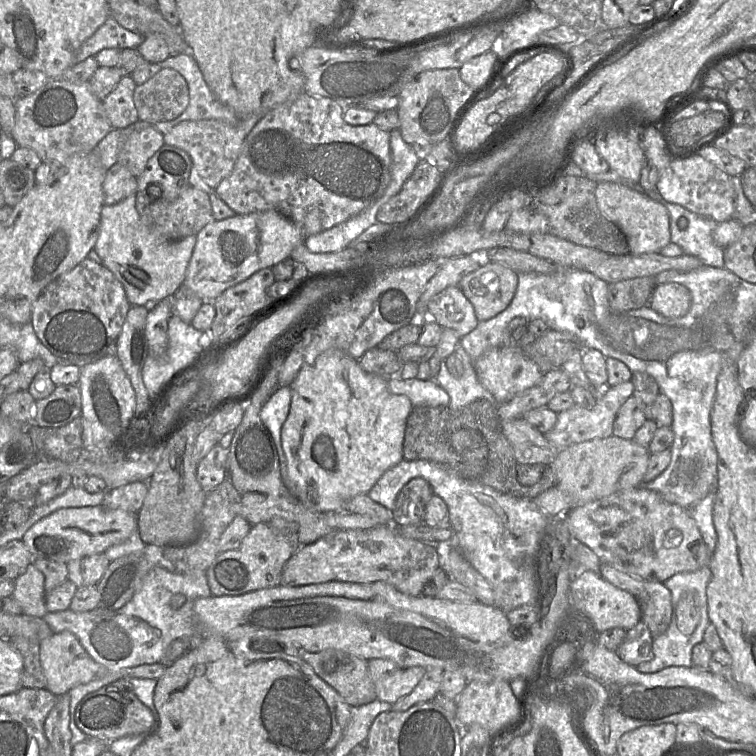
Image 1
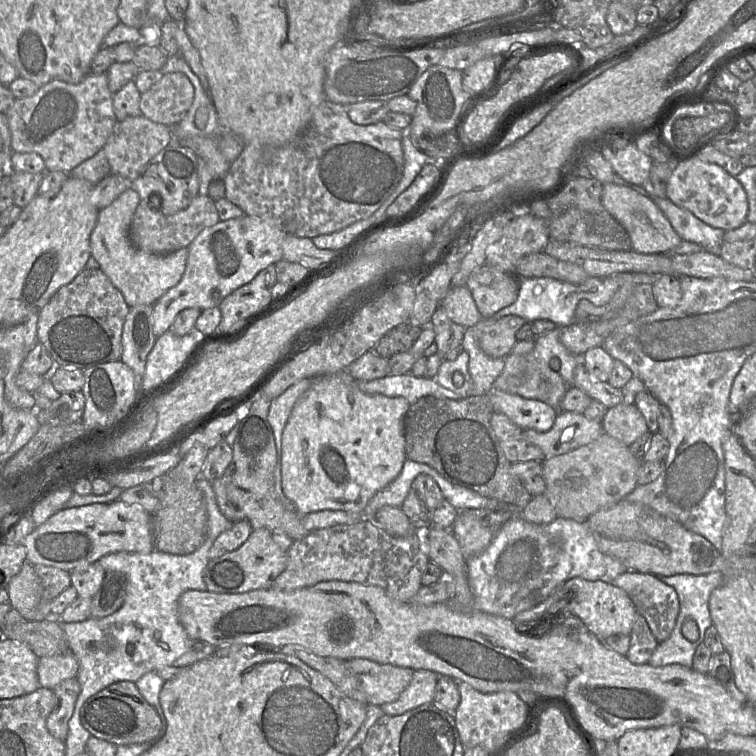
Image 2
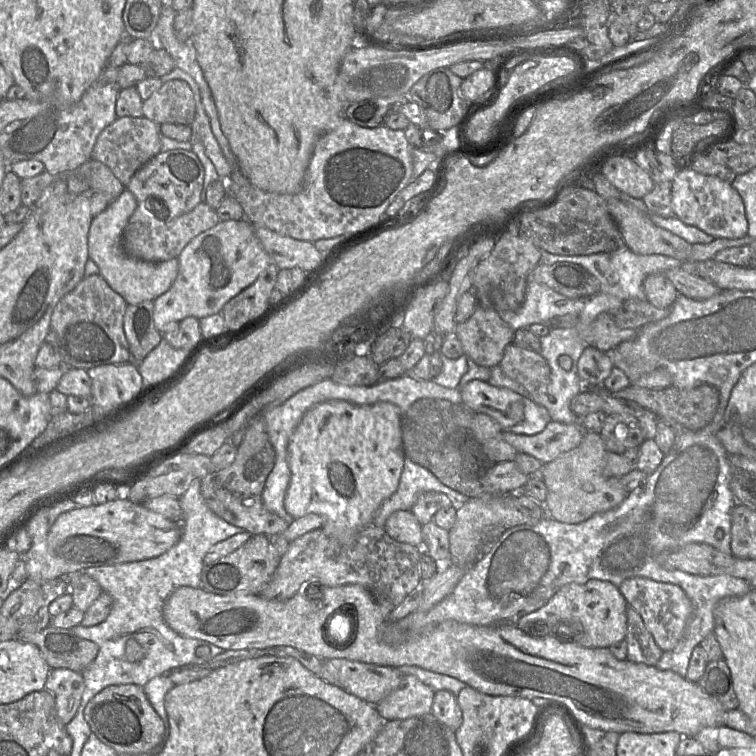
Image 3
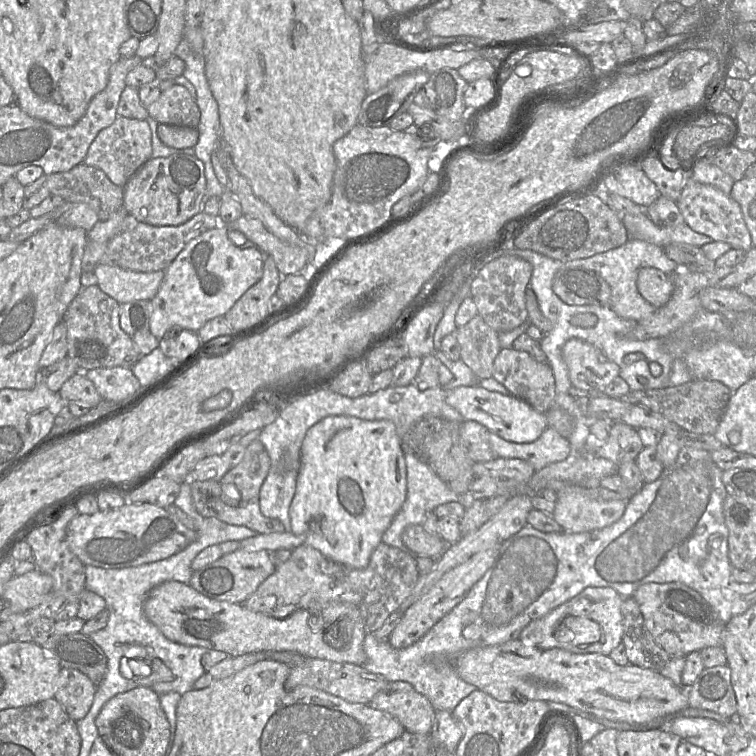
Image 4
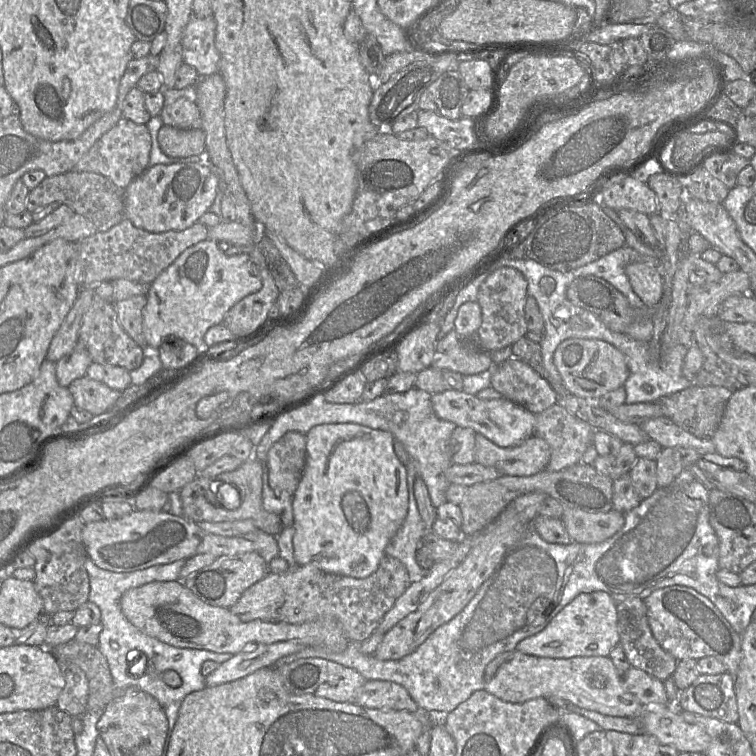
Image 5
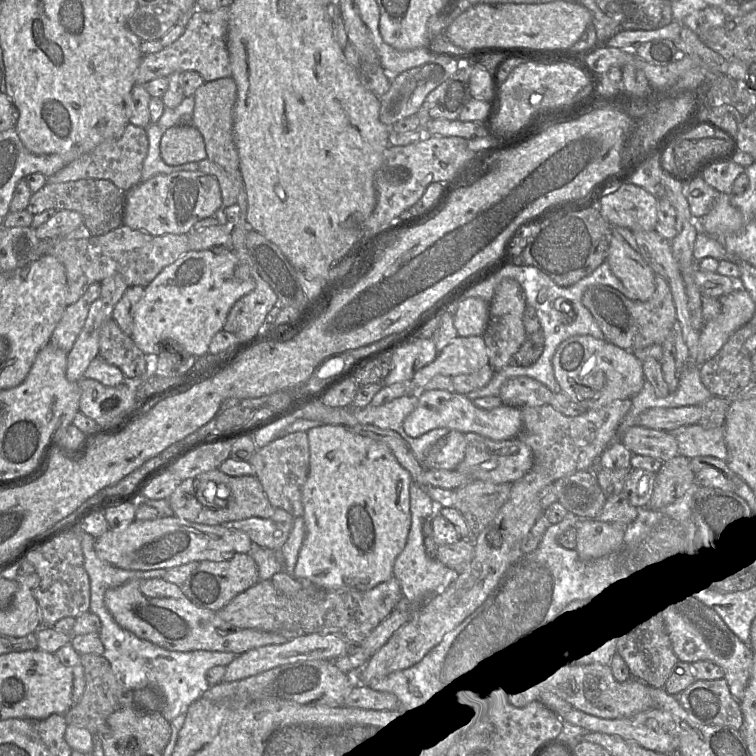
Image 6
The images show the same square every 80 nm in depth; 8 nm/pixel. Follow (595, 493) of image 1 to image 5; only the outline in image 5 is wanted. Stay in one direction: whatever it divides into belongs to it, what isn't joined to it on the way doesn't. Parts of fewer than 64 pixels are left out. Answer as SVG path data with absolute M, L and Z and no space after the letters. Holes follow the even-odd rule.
M565 507L561 521L575 542L600 543L622 529L625 513L614 509L608 512L592 513Z

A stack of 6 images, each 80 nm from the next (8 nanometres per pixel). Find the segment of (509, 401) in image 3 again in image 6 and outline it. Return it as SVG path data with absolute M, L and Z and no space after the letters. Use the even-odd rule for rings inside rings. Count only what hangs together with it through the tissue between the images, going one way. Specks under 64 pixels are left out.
M424 390L419 396L416 408L404 420L404 430L413 438L418 438L433 429L447 428L465 435L476 433L494 441L505 441L516 438L522 425L522 413L519 407L503 403L496 408L486 410L477 407L467 395L443 390Z

